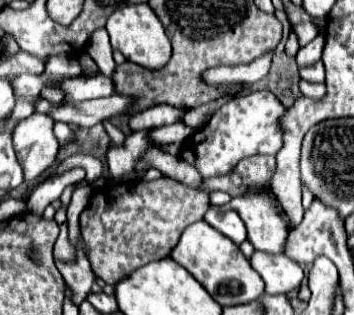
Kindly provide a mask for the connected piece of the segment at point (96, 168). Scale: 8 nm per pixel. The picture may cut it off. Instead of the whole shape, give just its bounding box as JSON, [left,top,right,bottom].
[53,153,103,185]

